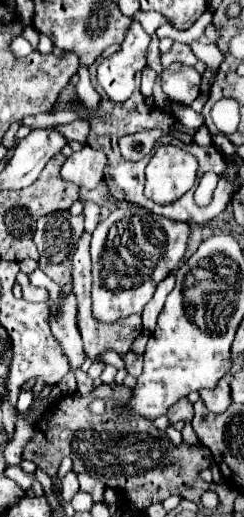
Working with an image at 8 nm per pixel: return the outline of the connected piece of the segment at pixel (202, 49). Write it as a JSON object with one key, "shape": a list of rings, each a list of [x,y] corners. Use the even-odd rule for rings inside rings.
{"shape":[[[191,41],[189,47],[191,47],[191,51],[195,53],[195,57],[201,59],[201,61],[207,65],[207,69],[217,71],[217,67],[219,67],[221,61],[223,61],[223,55],[221,55],[221,51],[217,49],[217,45],[213,45],[213,43],[201,43],[201,41]]]}

